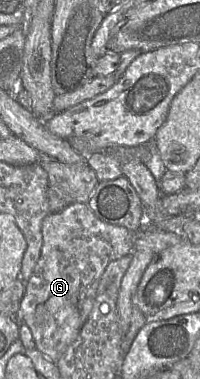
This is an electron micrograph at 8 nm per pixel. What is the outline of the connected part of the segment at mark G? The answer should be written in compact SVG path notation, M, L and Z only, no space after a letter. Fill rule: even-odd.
M73 203L42 221L43 245L39 260L20 302L21 320L31 329L35 347L56 363L78 337L96 297L108 264L132 254L135 232L99 219L88 203Z

